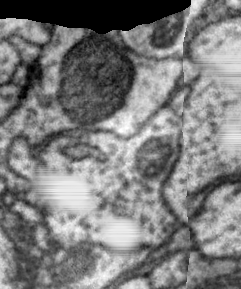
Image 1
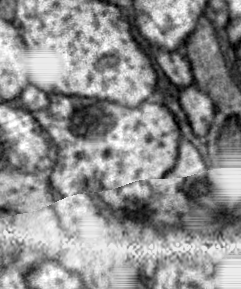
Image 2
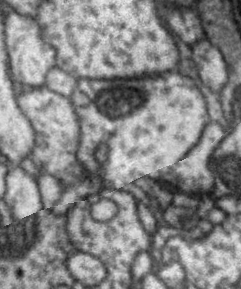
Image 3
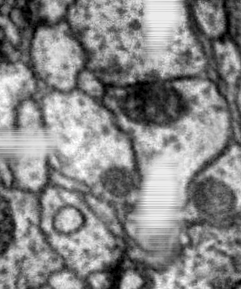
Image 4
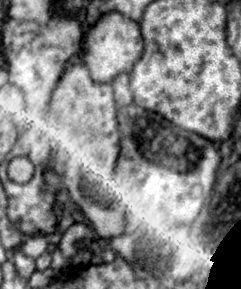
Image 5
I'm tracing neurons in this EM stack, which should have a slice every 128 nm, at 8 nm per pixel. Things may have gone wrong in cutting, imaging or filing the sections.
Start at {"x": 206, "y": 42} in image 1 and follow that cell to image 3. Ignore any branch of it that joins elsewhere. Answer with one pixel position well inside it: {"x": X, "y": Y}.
{"x": 30, "y": 58}

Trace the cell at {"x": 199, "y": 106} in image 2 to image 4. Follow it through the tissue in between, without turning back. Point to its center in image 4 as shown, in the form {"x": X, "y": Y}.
{"x": 230, "y": 68}

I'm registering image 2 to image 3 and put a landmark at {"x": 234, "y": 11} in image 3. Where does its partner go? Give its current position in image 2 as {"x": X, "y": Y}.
{"x": 218, "y": 34}

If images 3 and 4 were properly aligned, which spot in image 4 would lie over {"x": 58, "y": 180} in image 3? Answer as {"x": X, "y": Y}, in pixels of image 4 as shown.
{"x": 70, "y": 179}

